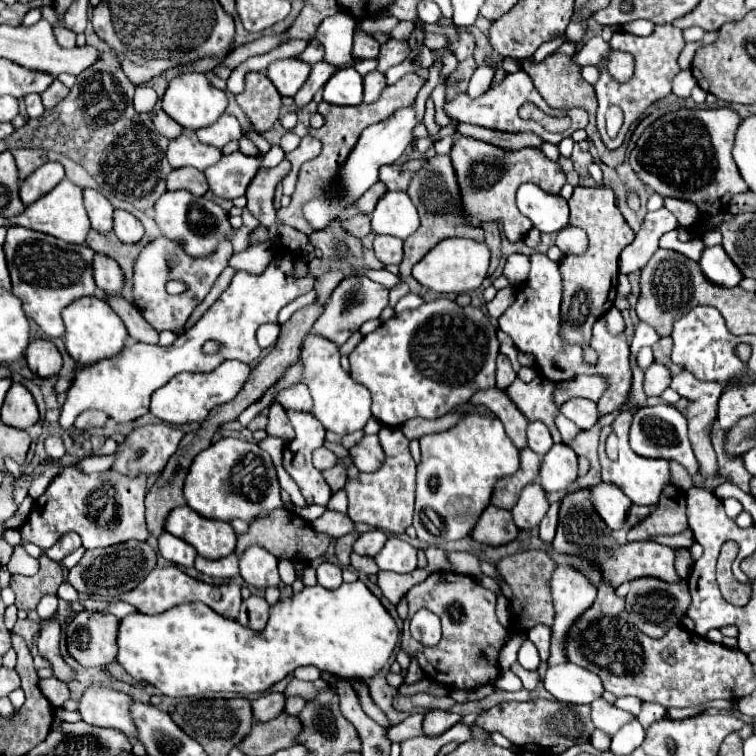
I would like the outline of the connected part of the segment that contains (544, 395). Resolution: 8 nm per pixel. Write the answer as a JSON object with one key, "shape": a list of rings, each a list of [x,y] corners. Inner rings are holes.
{"shape":[[[535,377],[531,383],[523,383],[521,379],[517,379],[513,385],[507,387],[507,393],[529,421],[543,421],[545,425],[549,425],[553,441],[557,443],[557,429],[553,421],[559,413],[559,407],[553,401],[553,389],[555,385],[551,381]]]}

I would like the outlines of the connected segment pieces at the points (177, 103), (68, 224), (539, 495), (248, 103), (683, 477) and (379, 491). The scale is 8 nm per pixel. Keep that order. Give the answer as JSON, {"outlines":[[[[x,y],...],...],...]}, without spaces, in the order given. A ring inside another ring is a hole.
{"outlines":[[[[181,73],[169,81],[169,87],[163,95],[163,111],[173,117],[185,129],[201,129],[215,123],[227,107],[225,91],[211,85],[205,73]]],[[[63,179],[55,189],[51,189],[47,195],[43,195],[35,203],[27,205],[21,215],[9,219],[9,225],[21,225],[21,227],[27,227],[27,229],[33,229],[33,231],[39,231],[39,233],[53,235],[53,237],[57,237],[61,241],[75,243],[75,245],[83,245],[85,243],[85,237],[87,237],[87,233],[91,229],[87,211],[83,207],[81,189],[75,183],[67,181],[67,179]]],[[[531,483],[523,487],[523,493],[517,505],[511,509],[511,515],[515,525],[523,531],[523,529],[537,527],[539,521],[545,517],[547,509],[549,509],[549,503],[547,503],[547,495],[543,487],[539,483]]],[[[263,73],[245,75],[245,91],[237,95],[237,103],[257,131],[271,129],[271,125],[279,119],[281,95]]],[[[669,461],[669,465],[671,465],[671,481],[677,487],[681,487],[683,491],[691,489],[691,477],[689,477],[689,473],[677,461]]],[[[383,427],[379,435],[383,435],[383,465],[373,473],[359,473],[355,479],[347,479],[345,493],[349,499],[349,517],[353,519],[353,523],[367,523],[381,531],[401,535],[413,519],[415,461],[409,453],[409,441],[407,437],[403,437],[401,429]]]]}

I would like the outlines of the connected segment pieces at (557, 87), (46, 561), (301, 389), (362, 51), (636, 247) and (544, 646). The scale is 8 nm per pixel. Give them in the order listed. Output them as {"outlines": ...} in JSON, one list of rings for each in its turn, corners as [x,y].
{"outlines":[[[[553,53],[553,55],[545,57],[543,61],[533,61],[531,57],[527,57],[527,59],[519,59],[519,65],[521,65],[521,69],[533,79],[535,89],[541,93],[541,97],[547,101],[549,107],[557,107],[557,109],[581,107],[581,109],[585,109],[585,111],[589,113],[589,123],[587,123],[587,127],[585,127],[587,139],[593,141],[593,145],[597,147],[597,153],[599,153],[599,157],[601,157],[601,161],[603,161],[605,165],[617,167],[617,165],[623,163],[627,147],[621,145],[621,147],[615,149],[615,151],[607,151],[607,149],[605,149],[605,145],[603,145],[603,141],[601,141],[601,137],[599,137],[599,133],[597,133],[597,127],[595,127],[595,109],[597,109],[595,91],[593,91],[593,87],[591,87],[589,83],[585,83],[585,81],[581,79],[581,67],[575,65],[569,55]]],[[[45,553],[39,557],[39,563],[41,563],[41,569],[35,575],[31,575],[31,577],[13,575],[11,577],[11,589],[17,595],[17,601],[15,601],[17,609],[33,611],[37,607],[39,599],[47,593],[55,595],[57,587],[63,581],[63,571],[61,571],[59,563],[51,561]]],[[[297,383],[293,387],[277,391],[273,401],[281,403],[285,409],[297,409],[297,411],[311,411],[311,407],[313,407],[309,389],[303,383]]],[[[355,19],[355,37],[353,37],[353,59],[377,59],[381,45],[359,27],[359,19]]],[[[661,207],[659,211],[647,213],[635,241],[631,245],[627,245],[627,249],[623,249],[623,253],[621,253],[619,273],[629,275],[635,269],[643,269],[647,265],[649,257],[657,251],[661,235],[677,229],[677,225],[679,223],[677,223],[675,215],[665,207]]],[[[535,625],[535,627],[527,633],[527,637],[535,643],[541,661],[547,661],[547,657],[549,657],[549,647],[551,647],[551,629],[547,629],[545,625]]]]}

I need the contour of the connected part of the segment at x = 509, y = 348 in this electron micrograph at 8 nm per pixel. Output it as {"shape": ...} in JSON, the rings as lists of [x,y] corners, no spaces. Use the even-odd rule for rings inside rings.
{"shape":[[[500,329],[497,331],[497,337],[500,341],[500,352],[508,357],[511,361],[513,370],[515,371],[516,375],[521,368],[521,365],[518,362],[517,355],[519,350],[515,347],[513,340],[509,335],[501,331]]]}

